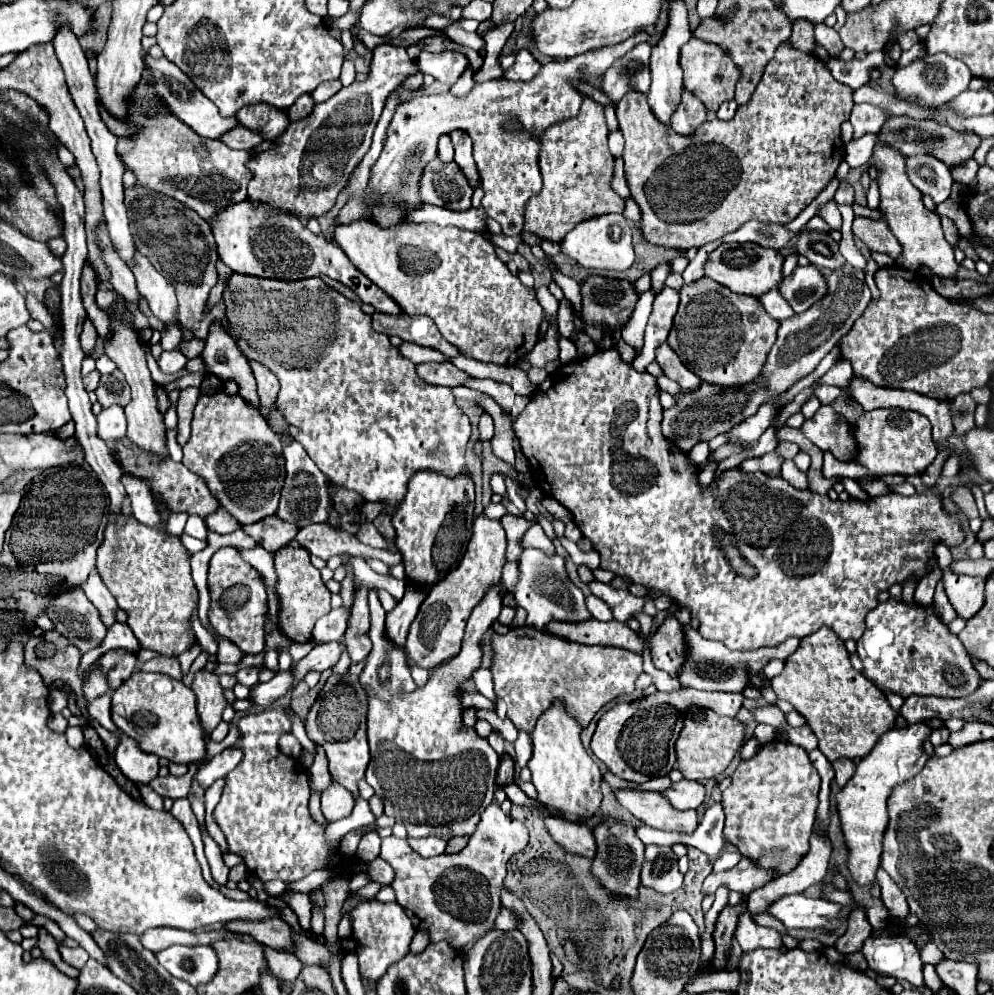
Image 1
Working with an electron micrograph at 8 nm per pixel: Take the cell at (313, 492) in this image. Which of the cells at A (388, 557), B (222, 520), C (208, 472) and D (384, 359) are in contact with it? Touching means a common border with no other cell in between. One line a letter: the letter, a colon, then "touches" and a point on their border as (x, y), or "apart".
A: touches (312, 523)
B: apart
C: touches (285, 475)
D: touches (313, 460)

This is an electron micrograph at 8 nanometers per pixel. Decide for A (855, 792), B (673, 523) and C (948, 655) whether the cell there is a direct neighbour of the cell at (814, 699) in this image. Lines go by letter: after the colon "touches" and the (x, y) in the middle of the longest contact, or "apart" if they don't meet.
A: touches (876, 741)
B: touches (827, 627)
C: touches (872, 683)

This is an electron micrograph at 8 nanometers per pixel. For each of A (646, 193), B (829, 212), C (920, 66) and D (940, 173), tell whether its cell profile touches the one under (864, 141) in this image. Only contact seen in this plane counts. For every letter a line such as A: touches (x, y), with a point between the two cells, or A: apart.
A: touches (845, 152)
B: apart
C: apart
D: apart

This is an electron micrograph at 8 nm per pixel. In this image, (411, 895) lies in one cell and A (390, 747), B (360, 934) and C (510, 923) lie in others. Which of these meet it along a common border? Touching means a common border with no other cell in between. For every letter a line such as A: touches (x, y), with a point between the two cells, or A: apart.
A: touches (481, 816)
B: touches (406, 914)
C: touches (496, 917)

